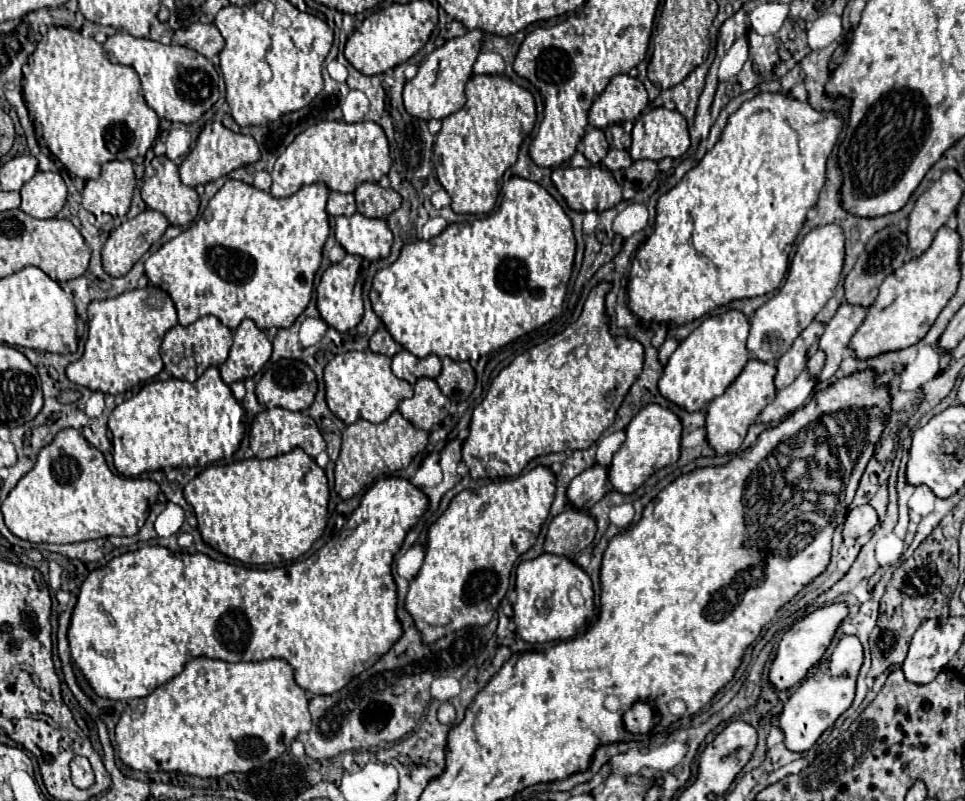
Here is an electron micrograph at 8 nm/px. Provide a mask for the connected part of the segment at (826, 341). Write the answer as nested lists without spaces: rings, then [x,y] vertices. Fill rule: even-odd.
[[[841,304],[837,314],[831,318],[831,322],[825,326],[825,332],[821,336],[819,348],[825,352],[825,366],[819,374],[821,380],[829,380],[841,366],[843,356],[849,354],[847,344],[855,330],[861,326],[865,318],[865,308],[851,306],[851,304]]]

